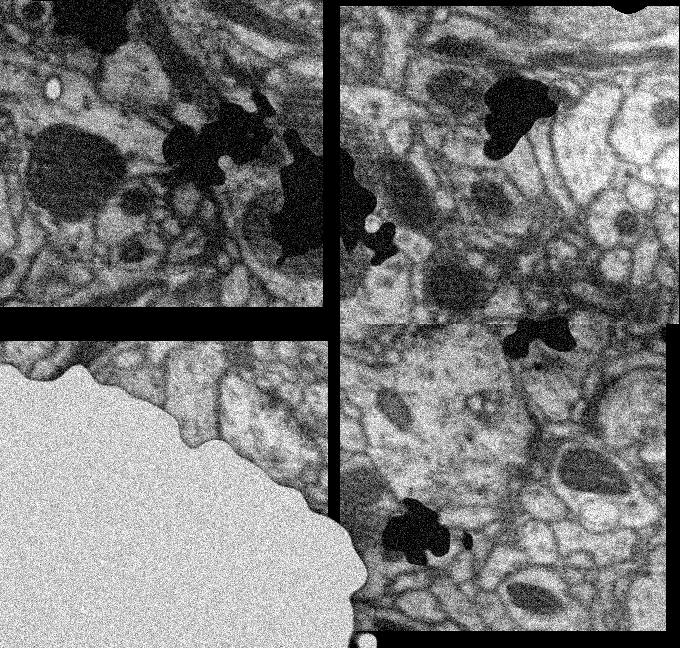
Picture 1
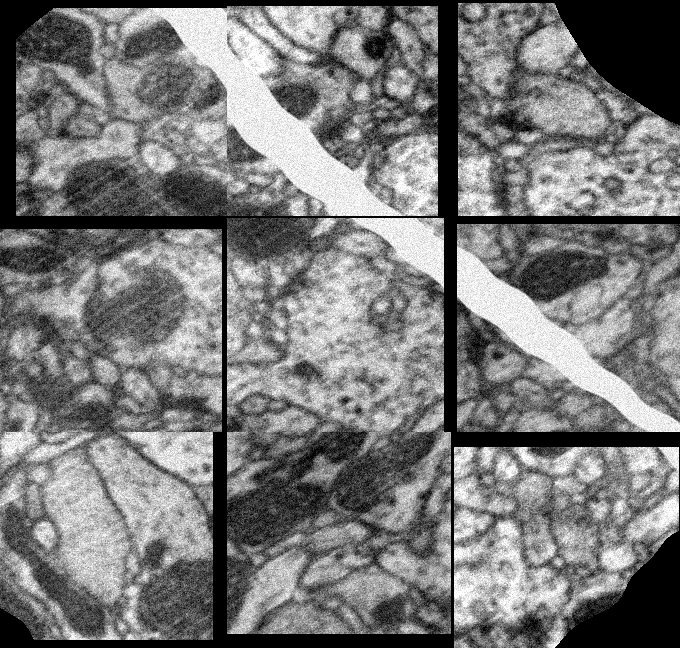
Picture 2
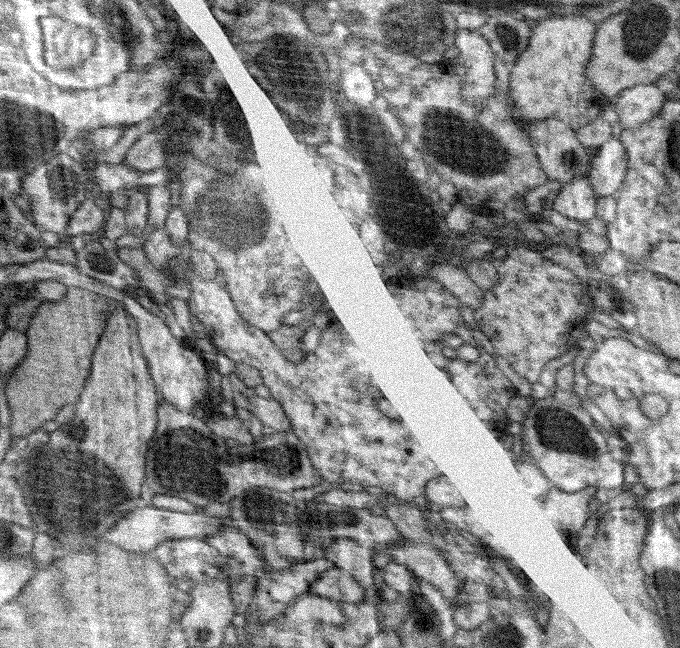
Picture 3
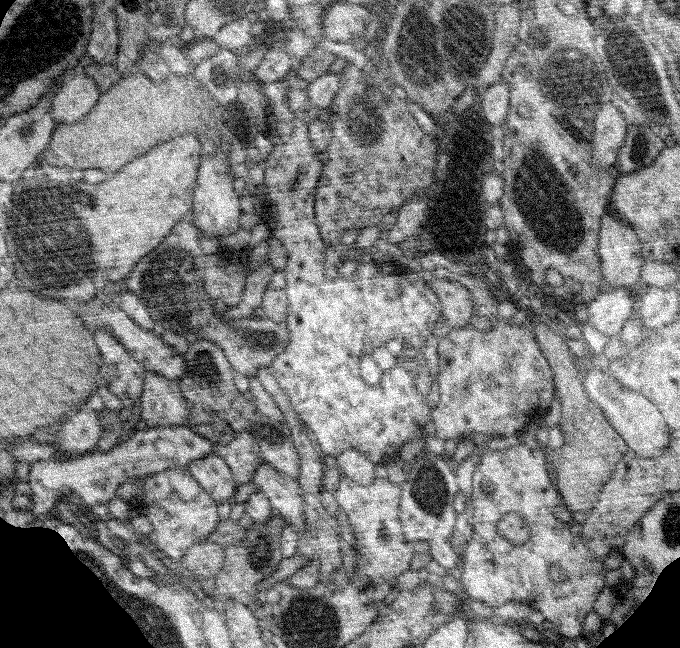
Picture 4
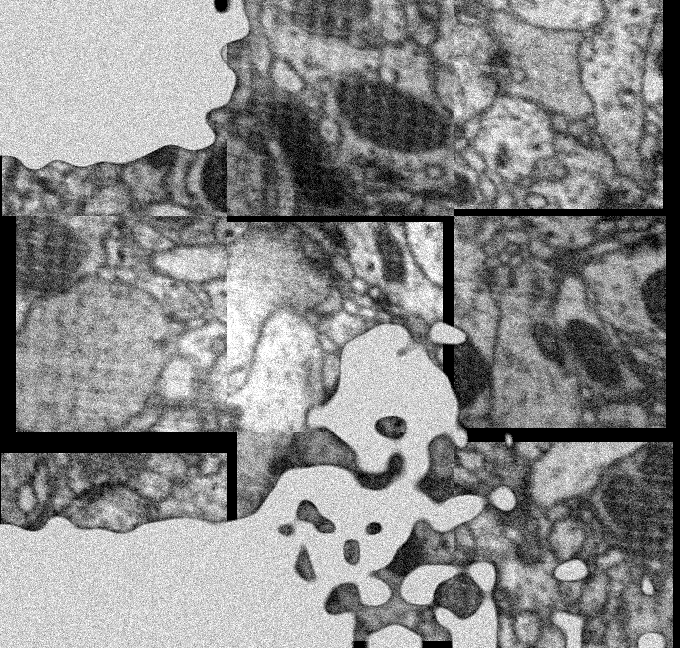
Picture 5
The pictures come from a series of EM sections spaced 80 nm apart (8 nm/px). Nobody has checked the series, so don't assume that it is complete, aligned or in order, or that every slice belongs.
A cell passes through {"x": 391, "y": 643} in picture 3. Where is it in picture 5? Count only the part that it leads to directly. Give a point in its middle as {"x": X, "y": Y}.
{"x": 110, "y": 201}

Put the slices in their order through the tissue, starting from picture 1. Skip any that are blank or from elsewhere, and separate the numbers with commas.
1, 2, 3, 4, 5

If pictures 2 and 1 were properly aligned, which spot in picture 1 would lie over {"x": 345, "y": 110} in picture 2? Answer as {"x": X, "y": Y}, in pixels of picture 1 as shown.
{"x": 559, "y": 249}

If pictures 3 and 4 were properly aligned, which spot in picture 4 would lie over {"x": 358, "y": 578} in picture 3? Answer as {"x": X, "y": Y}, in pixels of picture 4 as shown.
{"x": 233, "y": 485}

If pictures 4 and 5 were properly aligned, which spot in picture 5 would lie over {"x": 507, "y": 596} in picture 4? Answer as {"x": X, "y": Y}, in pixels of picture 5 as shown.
{"x": 585, "y": 227}

